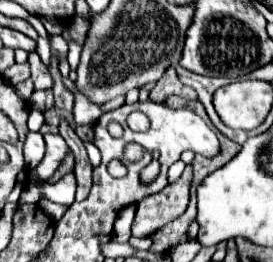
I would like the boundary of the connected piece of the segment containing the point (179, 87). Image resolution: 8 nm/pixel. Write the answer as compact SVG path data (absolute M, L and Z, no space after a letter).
M172 66L164 72L164 76L160 78L160 82L156 82L156 86L152 88L150 100L160 104L160 102L164 102L164 94L180 94L180 96L186 96L188 100L196 100L196 92L190 86L184 86L178 80L176 70Z

